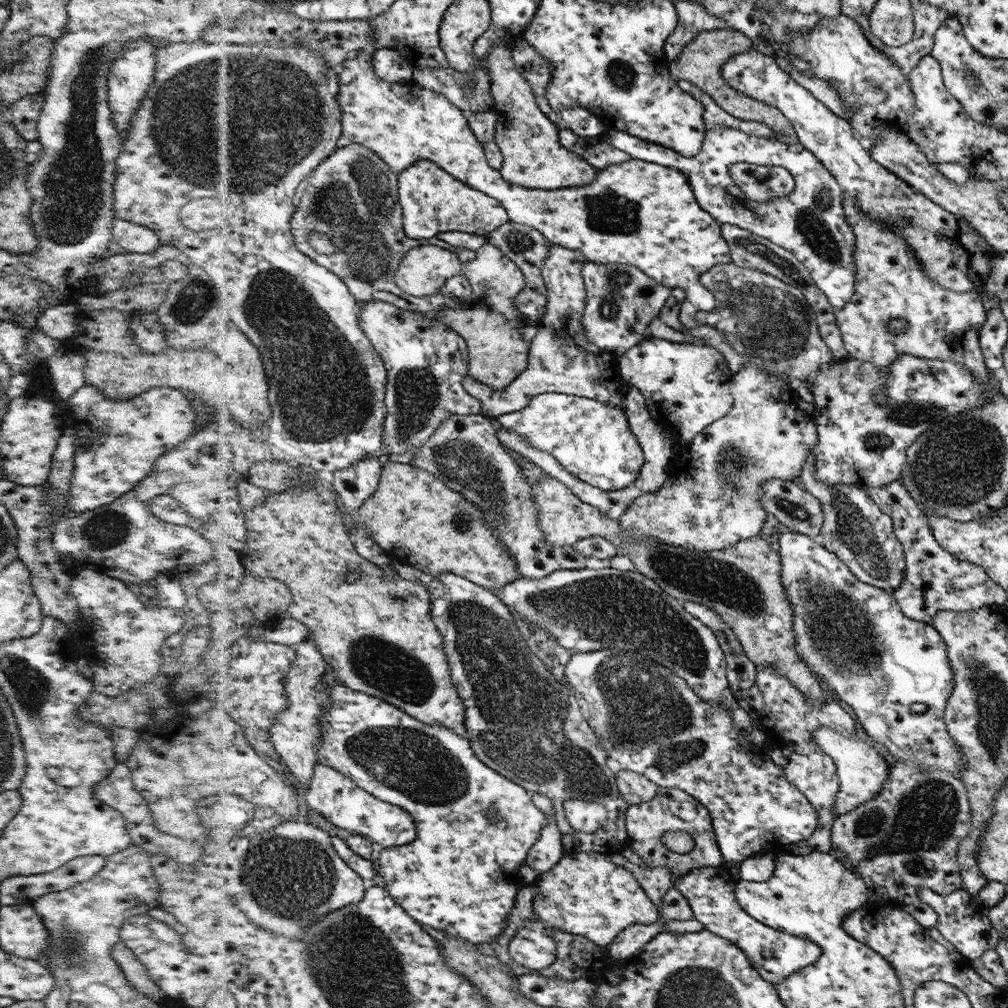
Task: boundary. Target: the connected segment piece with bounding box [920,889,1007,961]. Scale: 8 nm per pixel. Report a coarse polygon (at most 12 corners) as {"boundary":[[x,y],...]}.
{"boundary":[[962,889],[920,897],[940,915],[938,932],[971,961],[1007,936]]}

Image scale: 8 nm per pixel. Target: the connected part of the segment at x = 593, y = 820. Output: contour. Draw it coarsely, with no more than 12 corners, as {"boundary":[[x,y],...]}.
{"boundary":[[594,799],[564,802],[574,830],[592,833],[607,823],[607,808]]}

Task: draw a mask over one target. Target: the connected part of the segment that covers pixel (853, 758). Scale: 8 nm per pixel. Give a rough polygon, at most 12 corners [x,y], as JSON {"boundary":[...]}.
{"boundary":[[828,726],[813,740],[837,765],[844,816],[873,800],[889,780],[874,748]]}

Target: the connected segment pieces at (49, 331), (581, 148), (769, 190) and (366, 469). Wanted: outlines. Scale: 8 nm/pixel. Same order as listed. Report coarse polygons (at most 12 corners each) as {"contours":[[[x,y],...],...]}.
{"contours":[[[75,303],[47,308],[37,323],[50,338],[69,341],[81,317]],[[568,129],[562,147],[599,171],[631,159],[605,136],[580,137]],[[736,162],[734,184],[754,202],[773,202],[795,187],[778,166]],[[380,455],[334,473],[348,508],[361,512],[380,489]]]}

